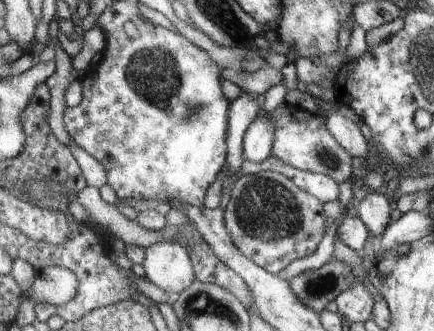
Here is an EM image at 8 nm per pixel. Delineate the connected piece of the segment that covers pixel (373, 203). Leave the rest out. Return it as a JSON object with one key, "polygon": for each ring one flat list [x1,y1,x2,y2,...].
{"polygon":[[376,192,365,196,357,205,358,216,368,226,370,236,373,236,377,241,386,232,386,226,390,224,390,214,393,210,388,197]]}

